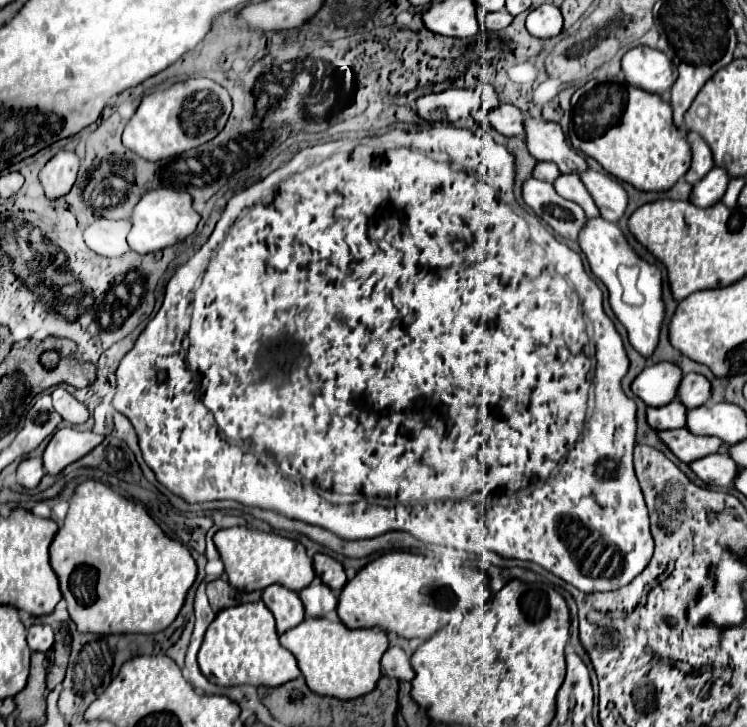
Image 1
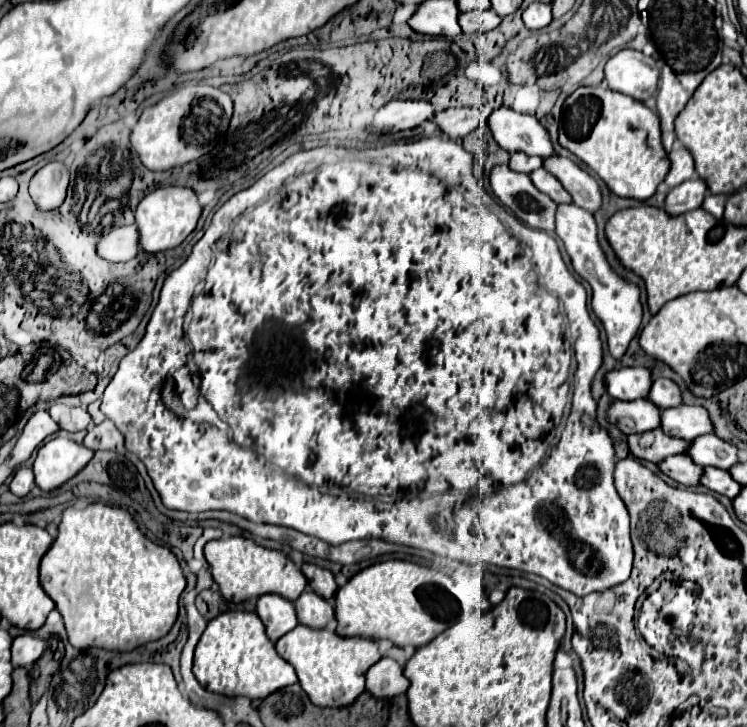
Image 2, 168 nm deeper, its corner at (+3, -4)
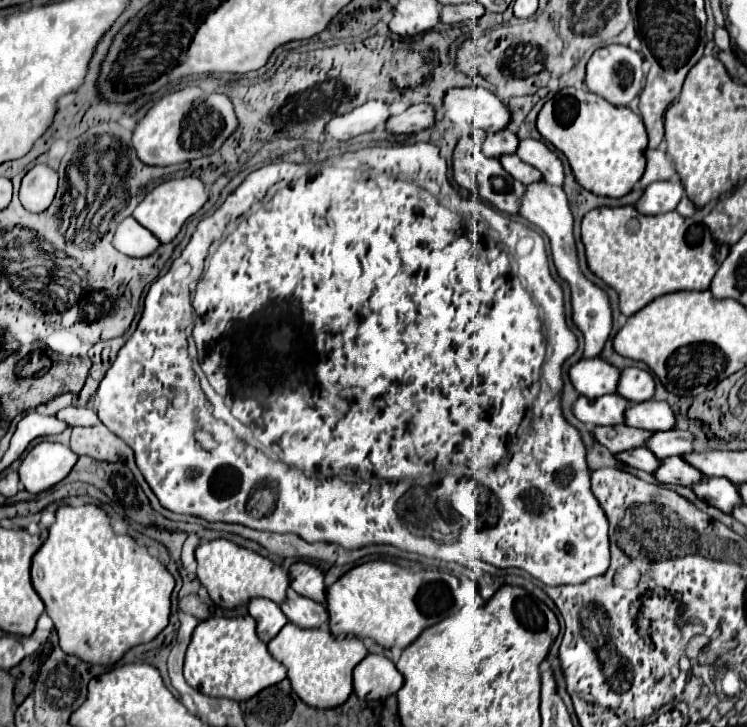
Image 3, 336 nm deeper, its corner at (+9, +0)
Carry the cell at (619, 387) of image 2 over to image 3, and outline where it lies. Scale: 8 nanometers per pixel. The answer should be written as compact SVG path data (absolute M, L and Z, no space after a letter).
M602 357L582 359L570 367L572 385L576 387L580 395L586 395L586 397L600 397L606 393L616 393L620 375L622 371L606 363Z

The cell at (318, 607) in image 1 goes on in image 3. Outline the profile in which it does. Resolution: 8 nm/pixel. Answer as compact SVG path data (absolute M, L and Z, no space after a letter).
M288 591L288 599L280 605L288 621L296 623L298 627L310 629L310 627L320 627L322 623L328 621L326 607L320 605L318 601L310 601L304 595L298 595L296 591Z

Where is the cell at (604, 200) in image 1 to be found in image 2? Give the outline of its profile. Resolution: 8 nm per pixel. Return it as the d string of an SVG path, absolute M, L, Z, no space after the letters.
M562 155L546 157L546 159L542 157L542 167L546 167L546 171L550 171L562 183L562 187L572 195L572 201L578 207L590 213L600 209L602 195L598 183L592 179L588 171L578 167L572 159Z

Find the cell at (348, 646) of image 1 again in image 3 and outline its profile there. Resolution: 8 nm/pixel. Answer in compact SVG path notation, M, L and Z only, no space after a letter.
M288 623L268 649L276 661L288 669L288 679L296 695L310 707L332 709L342 705L352 693L352 671L368 655L364 643L356 637L334 637L326 629L302 629Z

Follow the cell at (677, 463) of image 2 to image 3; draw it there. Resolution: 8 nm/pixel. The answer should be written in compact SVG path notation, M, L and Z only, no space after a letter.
M640 447L640 449L630 449L628 453L620 453L616 455L622 463L634 467L634 469L642 469L642 471L648 471L648 473L656 473L658 467L660 467L660 459L646 447Z

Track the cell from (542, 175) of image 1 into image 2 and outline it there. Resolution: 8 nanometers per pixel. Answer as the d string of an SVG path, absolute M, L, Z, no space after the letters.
M510 153L508 167L512 171L518 171L518 173L530 173L530 171L542 167L542 159L540 157L530 157L526 153Z

